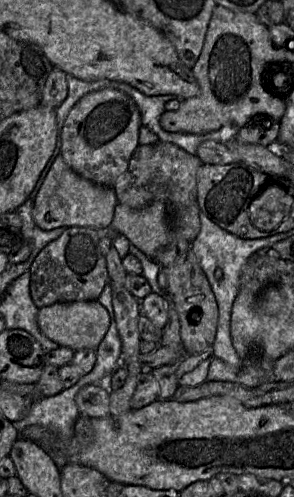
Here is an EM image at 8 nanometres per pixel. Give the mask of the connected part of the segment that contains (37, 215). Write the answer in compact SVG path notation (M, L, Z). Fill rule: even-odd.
M59 153L48 171L33 203L32 218L42 230L59 227L88 227L106 230L112 222L118 200L113 187L83 178L64 161Z

